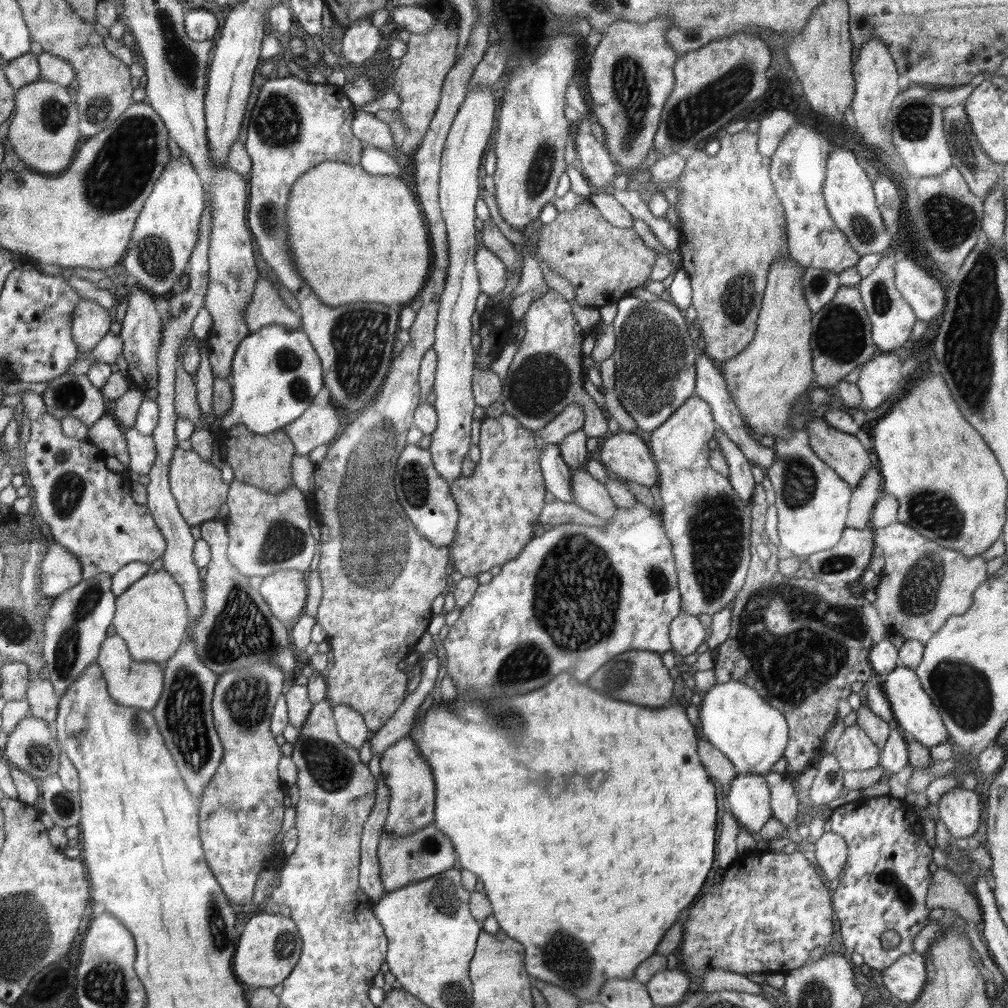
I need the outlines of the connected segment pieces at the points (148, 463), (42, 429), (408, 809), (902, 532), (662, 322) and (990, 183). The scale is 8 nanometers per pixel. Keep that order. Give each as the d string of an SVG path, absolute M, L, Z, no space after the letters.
M134 427L125 428L127 449L129 452L129 470L139 475L148 474L156 460L156 445L152 436L141 436Z
M27 388L21 392L21 403L23 412L29 418L31 430L28 443L21 446L19 453L29 484L34 490L36 510L50 527L53 542L71 552L81 563L82 579L92 579L99 572L116 574L120 568L132 561L150 563L161 560L167 545L164 535L147 505L134 502L131 495L133 482L129 476L108 470L105 463L107 455L88 439L64 436L61 420L54 418L54 415L47 411L41 394Z
M408 734L398 739L380 757L381 776L390 789L388 818L382 833L404 836L430 825L435 816L436 783L430 765L421 756L413 738Z
M898 520L890 526L874 529L874 542L876 547L884 550L885 564L879 574L880 582L869 598L889 634L898 632L906 639L926 644L949 616L964 614L970 608L975 590L986 581L988 570L985 556L965 557L959 550L944 548Z
M628 296L617 302L617 308L612 325L616 338L616 347L612 356L616 374L614 390L621 406L636 421L639 432L647 436L695 394L694 360L697 355L693 344L694 332L687 328L682 312L674 306L674 303L662 299L656 302L644 302Z
M947 106L943 109L943 131L948 139L949 148L952 153L953 165L963 174L969 189L983 199L987 192L999 182L996 174L996 163L982 150L981 144L973 133L965 106Z

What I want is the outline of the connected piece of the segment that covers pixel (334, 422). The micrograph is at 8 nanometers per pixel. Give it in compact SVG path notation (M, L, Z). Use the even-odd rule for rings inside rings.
M333 403L311 405L296 419L283 427L300 456L308 455L318 446L328 446L339 436L349 419L342 408Z

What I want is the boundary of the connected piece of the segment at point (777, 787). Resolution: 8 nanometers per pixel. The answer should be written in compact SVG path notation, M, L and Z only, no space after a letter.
M768 772L763 775L770 788L770 810L772 818L776 818L785 827L795 821L801 809L798 797L794 793L794 777L787 777L785 773Z

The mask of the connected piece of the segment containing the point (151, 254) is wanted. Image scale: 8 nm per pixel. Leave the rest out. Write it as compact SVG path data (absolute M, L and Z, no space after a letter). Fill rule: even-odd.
M182 153L176 159L171 157L145 200L123 256L123 267L136 278L137 287L144 286L163 295L178 288L178 278L183 274L199 239L205 201L202 181L188 155Z

